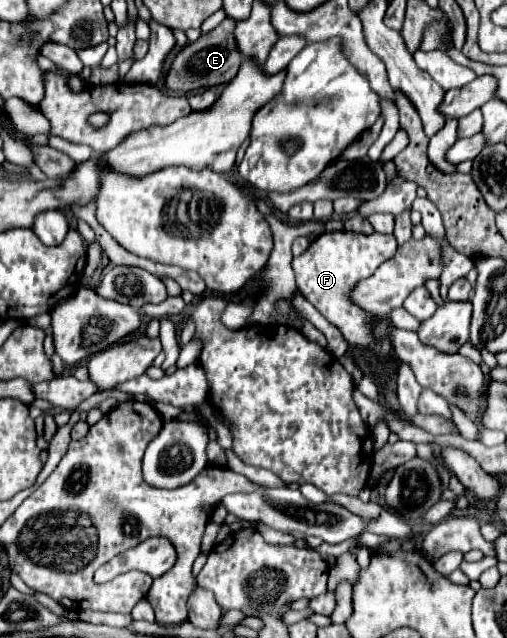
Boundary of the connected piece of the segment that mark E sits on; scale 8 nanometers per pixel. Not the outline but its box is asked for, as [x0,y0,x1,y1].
[166,18,242,94]

